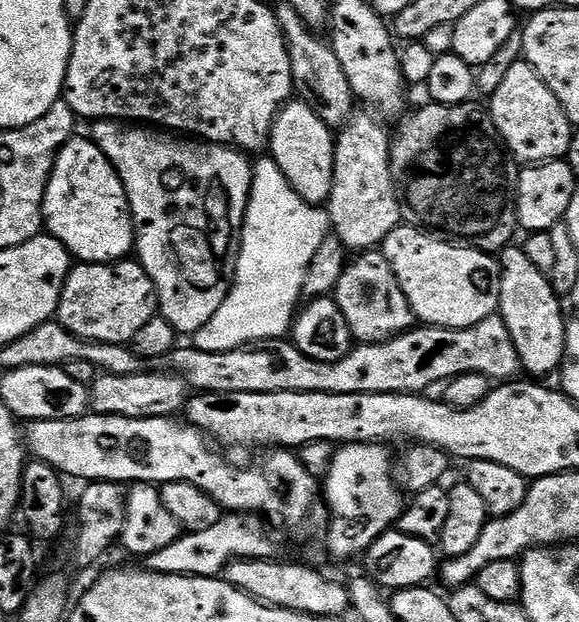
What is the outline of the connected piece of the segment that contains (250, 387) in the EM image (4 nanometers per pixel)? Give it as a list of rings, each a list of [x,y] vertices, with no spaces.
[[[490,315],[485,321],[481,321],[472,327],[465,329],[453,329],[451,327],[432,327],[430,325],[419,325],[414,329],[407,331],[403,335],[397,335],[393,339],[387,339],[383,343],[364,343],[356,346],[345,357],[341,357],[341,361],[333,361],[326,363],[325,361],[317,361],[311,359],[305,353],[301,353],[301,349],[297,349],[294,342],[288,341],[286,338],[281,339],[263,339],[259,343],[247,343],[244,347],[238,347],[232,351],[222,351],[221,353],[209,353],[208,351],[199,351],[194,345],[176,346],[174,351],[170,351],[165,360],[165,367],[168,372],[180,375],[187,382],[188,388],[194,389],[199,393],[333,393],[340,395],[341,393],[389,393],[390,395],[417,395],[427,393],[434,383],[438,385],[446,384],[457,375],[468,375],[469,373],[477,373],[485,376],[486,379],[492,381],[511,381],[516,378],[515,374],[520,374],[519,354],[513,345],[513,337],[509,333],[509,329],[505,325],[505,321],[500,315]]]

